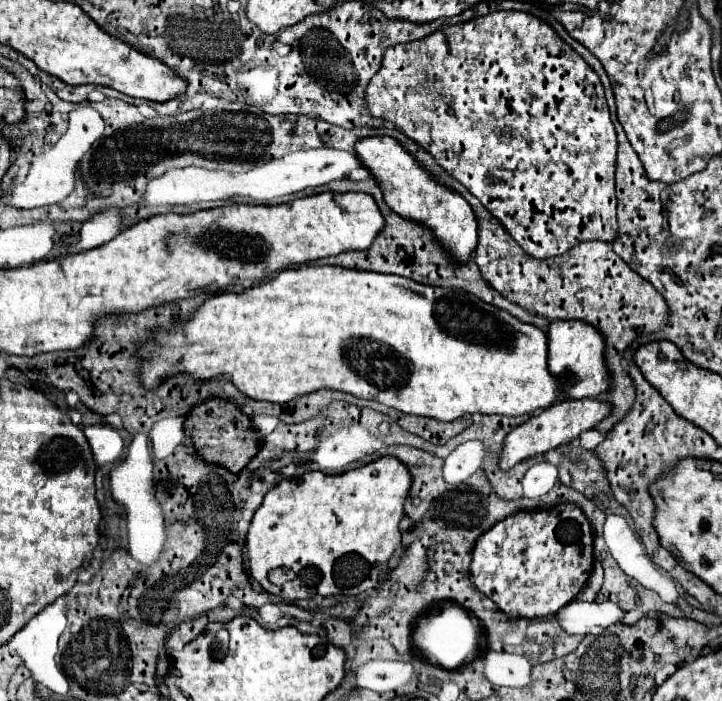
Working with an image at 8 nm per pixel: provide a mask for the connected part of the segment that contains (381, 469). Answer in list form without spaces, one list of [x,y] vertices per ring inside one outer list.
[[[381,456],[365,466],[359,466],[355,470],[337,474],[337,476],[327,476],[323,472],[307,472],[301,478],[293,478],[293,480],[283,480],[279,482],[275,488],[271,488],[267,492],[267,496],[263,498],[263,504],[257,508],[249,532],[247,532],[247,558],[249,558],[249,574],[255,582],[259,582],[259,586],[277,596],[277,598],[285,598],[285,600],[307,600],[311,596],[359,596],[363,592],[369,590],[371,586],[371,574],[375,570],[375,566],[385,564],[393,558],[395,550],[401,546],[401,520],[405,516],[405,500],[409,494],[409,484],[413,482],[413,478],[409,476],[409,468],[405,468],[405,464],[401,464],[401,460],[393,458],[393,456]]]

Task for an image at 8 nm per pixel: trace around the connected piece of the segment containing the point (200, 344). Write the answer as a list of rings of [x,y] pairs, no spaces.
[[[299,266],[299,268],[289,268],[283,270],[277,278],[255,284],[243,292],[221,292],[213,298],[209,298],[195,314],[191,320],[187,320],[177,332],[157,332],[155,338],[149,340],[145,350],[141,350],[143,358],[143,382],[145,388],[153,388],[163,380],[165,376],[173,376],[177,372],[189,372],[197,380],[209,380],[223,376],[231,380],[245,396],[253,400],[267,400],[267,402],[277,402],[285,404],[301,394],[319,390],[319,388],[333,388],[341,392],[349,392],[359,398],[367,400],[377,400],[385,406],[391,406],[399,412],[405,414],[417,414],[417,416],[427,416],[435,418],[441,422],[449,422],[455,418],[461,418],[465,414],[499,414],[499,416],[523,416],[523,414],[533,414],[539,408],[549,408],[555,404],[559,398],[565,396],[565,378],[557,378],[549,372],[547,368],[547,350],[549,350],[549,340],[547,332],[543,332],[537,326],[529,326],[513,316],[509,312],[493,308],[491,304],[485,304],[477,296],[453,288],[439,288],[439,286],[425,286],[419,282],[413,282],[403,276],[393,276],[393,274],[377,274],[377,272],[353,272],[345,268],[333,268],[333,266]]]

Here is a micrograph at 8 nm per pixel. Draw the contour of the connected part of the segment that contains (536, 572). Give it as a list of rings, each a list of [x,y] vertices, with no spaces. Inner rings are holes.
[[[575,504],[517,512],[485,532],[473,550],[471,582],[513,618],[543,618],[573,602],[593,570],[593,530]]]

